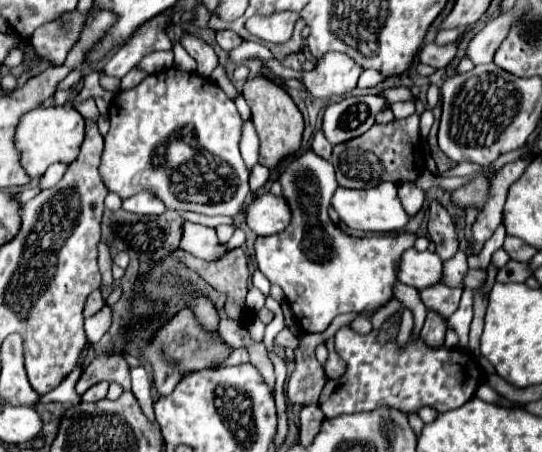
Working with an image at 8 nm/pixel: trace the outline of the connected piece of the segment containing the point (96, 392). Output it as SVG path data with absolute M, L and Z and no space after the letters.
M96 383L94 387L90 387L84 395L82 395L82 401L84 403L98 403L106 397L106 391L108 391L108 383Z

